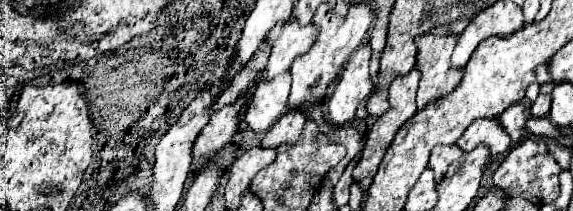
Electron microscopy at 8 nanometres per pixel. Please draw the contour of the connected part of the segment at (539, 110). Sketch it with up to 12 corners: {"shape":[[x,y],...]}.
{"shape":[[552,83],[540,87],[532,103],[532,117],[546,117],[550,111]]}

